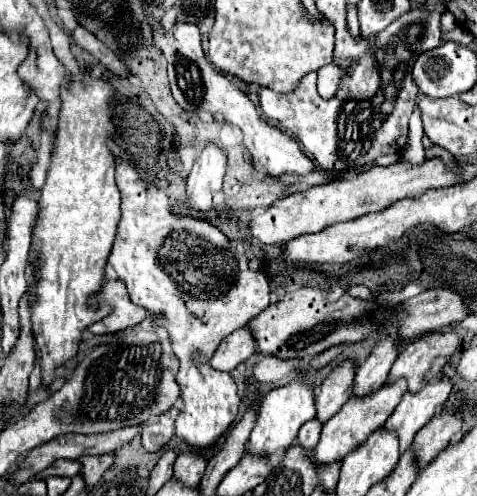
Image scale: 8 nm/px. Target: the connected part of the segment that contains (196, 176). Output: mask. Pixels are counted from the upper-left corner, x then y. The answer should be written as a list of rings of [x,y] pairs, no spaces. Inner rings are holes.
[[[208,145],[200,159],[192,163],[186,183],[188,205],[192,211],[206,212],[213,207],[213,194],[223,190],[226,174],[226,155],[216,147]]]

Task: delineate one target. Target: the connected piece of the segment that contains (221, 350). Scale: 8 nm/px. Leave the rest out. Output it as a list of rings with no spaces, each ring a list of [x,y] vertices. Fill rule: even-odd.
[[[246,327],[236,329],[234,333],[230,333],[214,351],[212,359],[208,361],[212,369],[220,369],[220,371],[234,371],[236,365],[244,363],[252,353],[256,351],[254,339],[250,335],[250,331]]]

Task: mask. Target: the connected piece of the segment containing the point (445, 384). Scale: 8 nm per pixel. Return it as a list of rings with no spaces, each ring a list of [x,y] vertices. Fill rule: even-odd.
[[[438,377],[416,395],[404,393],[402,401],[384,425],[384,431],[394,431],[398,435],[400,453],[410,449],[414,435],[436,415],[440,405],[444,405],[450,389],[452,383],[446,377]]]

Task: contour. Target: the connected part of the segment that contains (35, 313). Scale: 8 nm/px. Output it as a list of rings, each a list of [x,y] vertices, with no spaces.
[[[82,75],[80,79],[72,79],[70,87],[60,93],[62,109],[58,135],[54,143],[52,163],[46,177],[46,185],[40,189],[40,215],[34,227],[34,249],[32,255],[42,255],[42,265],[38,271],[38,279],[30,283],[28,293],[34,293],[38,299],[32,307],[32,329],[36,343],[42,351],[42,383],[50,385],[54,381],[54,369],[64,361],[72,359],[78,351],[82,331],[106,317],[110,313],[108,305],[90,307],[88,297],[102,287],[104,265],[108,253],[112,249],[112,241],[116,235],[116,227],[120,221],[120,191],[114,183],[114,157],[106,147],[106,137],[114,133],[108,99],[112,97],[114,87],[102,79],[92,79],[90,75]]]

